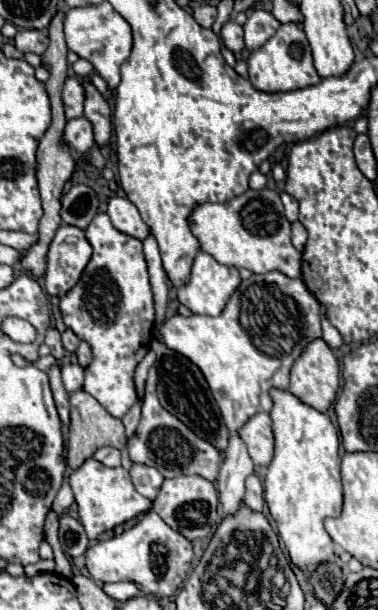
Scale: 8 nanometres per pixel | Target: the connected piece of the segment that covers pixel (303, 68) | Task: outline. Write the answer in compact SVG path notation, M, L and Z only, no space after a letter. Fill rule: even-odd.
M286 23L280 25L278 33L270 37L260 49L250 53L248 59L248 73L250 73L250 83L258 91L266 93L278 93L278 91L294 91L302 87L310 87L322 81L322 77L316 73L312 65L312 51L308 45L308 39L296 23ZM290 49L290 53L288 53Z

